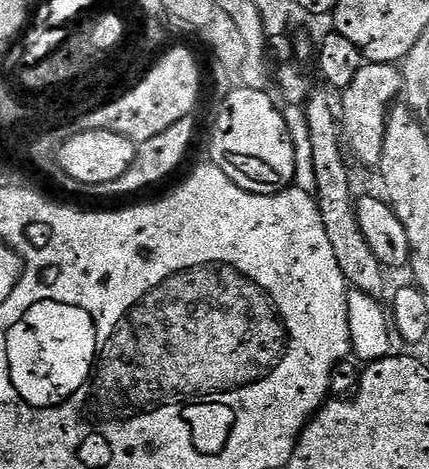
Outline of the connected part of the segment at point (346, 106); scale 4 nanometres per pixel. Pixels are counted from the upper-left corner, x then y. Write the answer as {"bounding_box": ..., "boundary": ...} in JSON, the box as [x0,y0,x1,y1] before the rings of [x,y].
{"bounding_box":[340,62,402,168],"boundary":[[[363,62],[360,73],[341,92],[342,111],[340,107],[340,123],[344,128],[345,138],[350,138],[350,147],[354,155],[366,167],[381,168],[382,154],[384,153],[384,133],[386,132],[386,121],[390,118],[390,109],[399,102],[402,94],[402,73],[393,63],[367,63]]]}

